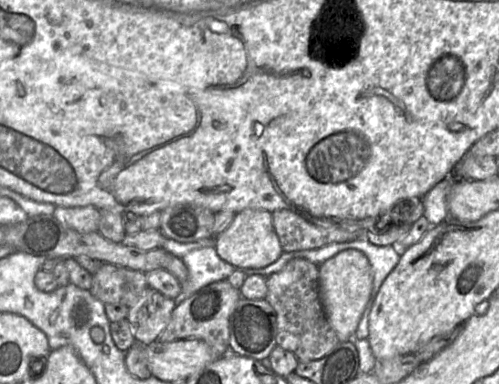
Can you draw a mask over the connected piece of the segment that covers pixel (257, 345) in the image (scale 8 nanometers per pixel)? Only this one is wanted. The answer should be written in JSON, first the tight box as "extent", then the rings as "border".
{"extent":[229,298,277,361],"border":[[[242,298],[229,320],[230,353],[263,361],[277,345],[277,319],[265,299]]]}

